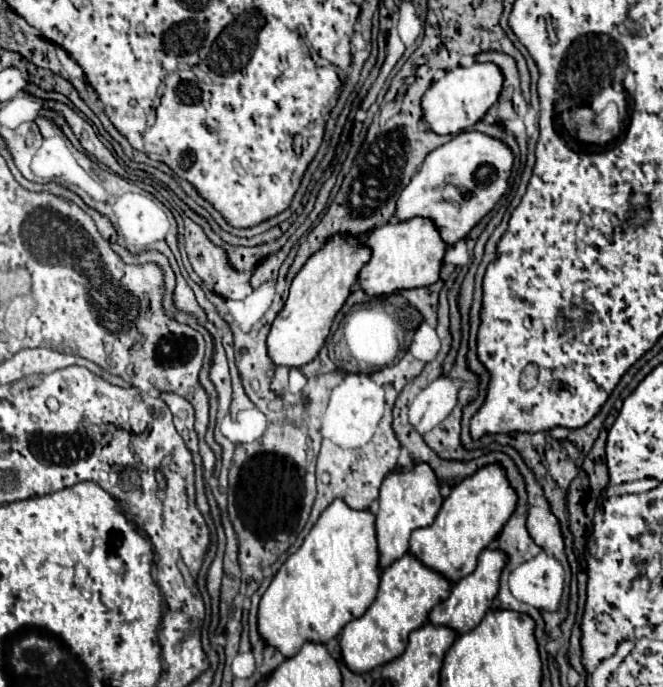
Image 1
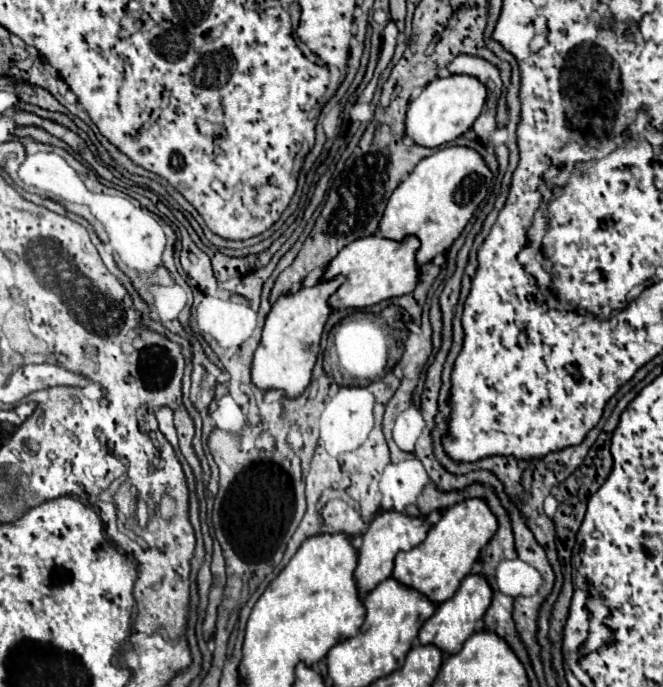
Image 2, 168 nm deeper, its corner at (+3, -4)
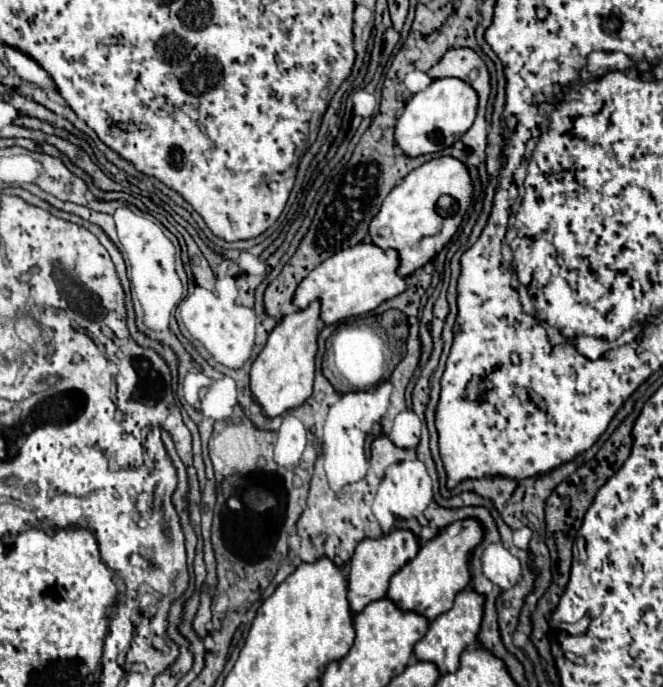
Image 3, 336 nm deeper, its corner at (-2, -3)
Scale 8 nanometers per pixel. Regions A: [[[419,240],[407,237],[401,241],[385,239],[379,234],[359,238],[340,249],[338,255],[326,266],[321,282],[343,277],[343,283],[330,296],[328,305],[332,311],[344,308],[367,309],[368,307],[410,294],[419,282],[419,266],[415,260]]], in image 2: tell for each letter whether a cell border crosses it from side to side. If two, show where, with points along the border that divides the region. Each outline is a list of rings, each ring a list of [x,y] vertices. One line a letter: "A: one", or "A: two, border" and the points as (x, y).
A: one

